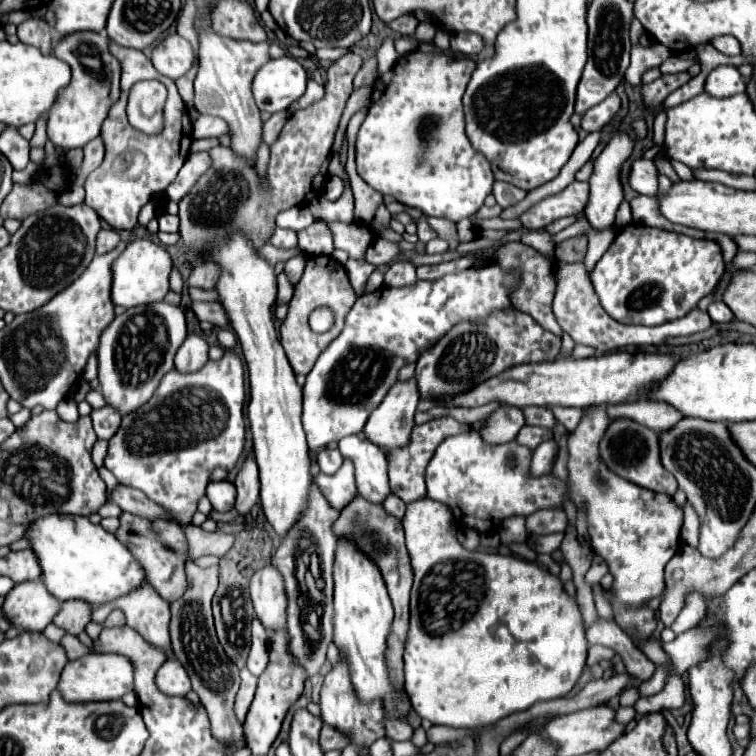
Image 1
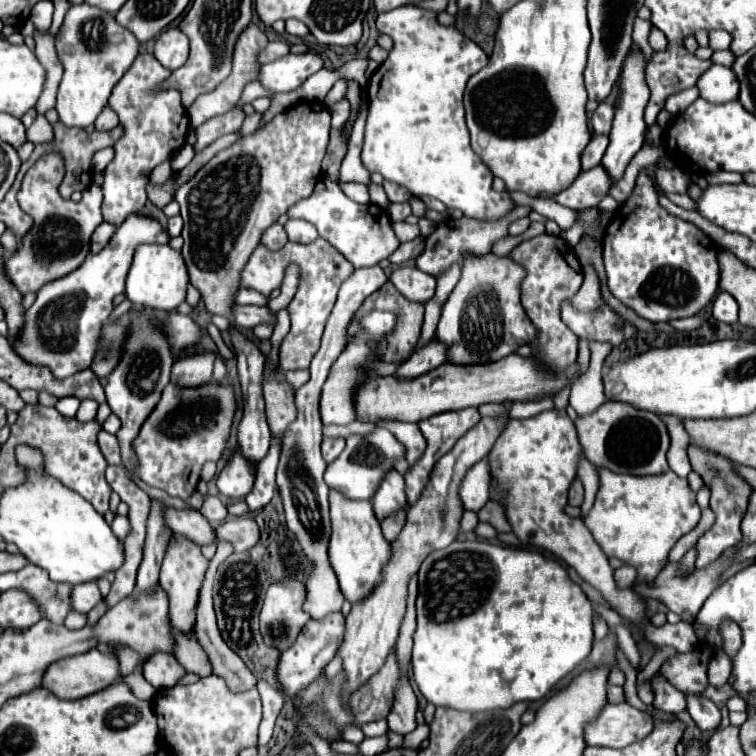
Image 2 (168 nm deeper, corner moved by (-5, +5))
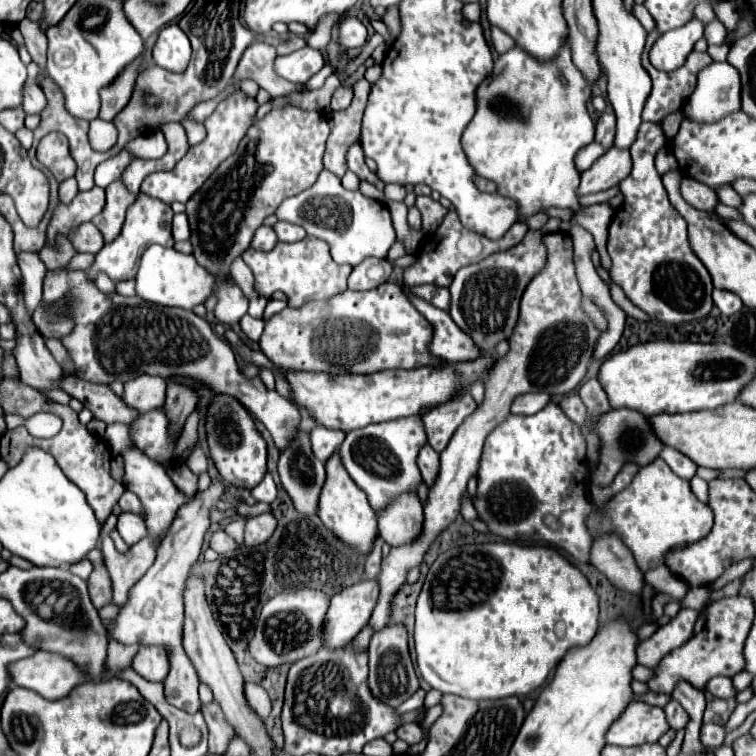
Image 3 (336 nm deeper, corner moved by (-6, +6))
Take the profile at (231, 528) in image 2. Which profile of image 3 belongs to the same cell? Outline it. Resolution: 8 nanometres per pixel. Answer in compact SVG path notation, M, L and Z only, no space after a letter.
M265 512L255 518L247 518L245 522L245 546L259 546L263 544L275 530L277 522L271 512Z

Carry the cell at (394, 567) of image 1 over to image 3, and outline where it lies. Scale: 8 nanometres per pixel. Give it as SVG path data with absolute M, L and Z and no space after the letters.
M405 724L403 726L403 736L399 736L401 740L405 740L407 744L415 744L423 738L423 730L419 724Z

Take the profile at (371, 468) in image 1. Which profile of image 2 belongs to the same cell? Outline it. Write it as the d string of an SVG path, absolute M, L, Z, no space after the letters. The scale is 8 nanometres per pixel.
M390 471L384 477L382 485L378 487L378 491L372 499L372 505L374 505L374 513L380 521L384 517L408 507L408 499L406 499L406 491L404 491L404 477L398 471Z

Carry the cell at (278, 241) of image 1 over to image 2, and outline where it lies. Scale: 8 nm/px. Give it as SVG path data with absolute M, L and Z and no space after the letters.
M274 223L270 229L266 229L262 233L262 241L260 243L270 251L278 251L278 249L282 249L286 245L286 241L288 241L288 237L284 233L284 227L280 223Z

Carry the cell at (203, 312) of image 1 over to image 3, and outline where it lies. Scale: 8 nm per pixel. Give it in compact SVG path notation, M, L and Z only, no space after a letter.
M385 282L367 292L345 290L327 302L311 302L297 310L285 308L265 320L259 344L263 354L281 368L329 374L371 374L391 368L411 370L443 364L427 350L431 336L431 324L413 308L403 288Z

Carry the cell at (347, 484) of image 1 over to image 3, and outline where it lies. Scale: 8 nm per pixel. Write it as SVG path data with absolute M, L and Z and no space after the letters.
M411 416L411 418L379 422L379 424L369 424L365 428L351 430L339 448L339 456L353 482L367 494L369 504L375 510L381 510L395 496L407 490L415 490L417 484L421 482L421 474L415 464L415 458L421 446L425 444L425 440L427 436L421 424L421 416Z

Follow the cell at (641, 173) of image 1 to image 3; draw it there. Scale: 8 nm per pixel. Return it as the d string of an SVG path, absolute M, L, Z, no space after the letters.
M689 176L681 178L681 196L685 202L689 202L697 210L713 210L715 204L719 202L713 188L707 184L701 184Z

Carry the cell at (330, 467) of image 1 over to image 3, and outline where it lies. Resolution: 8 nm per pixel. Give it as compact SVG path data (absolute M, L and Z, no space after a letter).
M313 428L311 432L311 442L313 442L313 454L321 460L321 462L327 462L335 452L337 448L341 446L341 442L345 440L345 432L341 430L333 430L333 428Z

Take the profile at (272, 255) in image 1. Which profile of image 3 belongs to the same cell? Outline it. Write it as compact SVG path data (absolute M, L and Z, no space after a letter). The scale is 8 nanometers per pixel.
M305 236L303 240L293 242L293 244L279 242L271 252L261 252L261 250L249 248L243 252L243 260L255 274L257 290L267 298L271 298L273 292L285 292L291 308L301 308L301 306L305 306L309 302L317 302L317 300L329 300L335 294L345 292L347 276L353 270L349 264L333 262L333 258L329 254L329 244L325 244L325 240L319 240L313 236Z

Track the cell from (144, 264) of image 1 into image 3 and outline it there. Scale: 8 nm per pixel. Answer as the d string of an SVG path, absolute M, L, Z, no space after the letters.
M153 244L145 250L141 256L139 272L135 276L137 296L143 300L149 300L159 306L177 306L183 310L191 310L197 304L203 304L205 298L213 290L213 276L205 272L191 254L181 254L175 248L165 248L159 244Z

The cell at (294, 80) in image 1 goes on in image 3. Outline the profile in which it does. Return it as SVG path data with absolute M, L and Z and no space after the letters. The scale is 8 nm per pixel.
M305 46L287 56L277 56L275 72L293 84L305 84L313 74L317 74L323 68L323 64L323 54L319 50Z

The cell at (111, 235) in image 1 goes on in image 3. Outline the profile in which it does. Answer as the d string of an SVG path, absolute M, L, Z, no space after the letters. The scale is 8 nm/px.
M91 222L81 224L73 232L71 242L73 242L73 248L77 252L89 252L89 254L97 254L105 246L105 240L103 240L99 228L95 224L91 224Z

